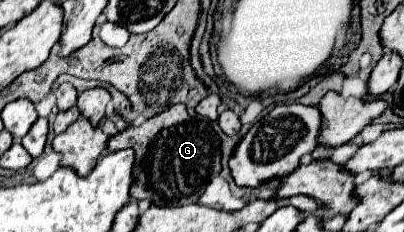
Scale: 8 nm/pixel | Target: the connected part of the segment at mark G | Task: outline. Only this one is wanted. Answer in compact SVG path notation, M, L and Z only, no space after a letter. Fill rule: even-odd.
M171 105L165 111L161 111L159 115L147 119L143 125L139 127L127 127L125 131L117 133L115 137L109 139L107 149L109 151L119 151L125 147L133 147L137 153L137 163L135 163L135 177L139 177L139 181L135 183L135 189L131 189L131 197L133 199L149 199L153 205L187 205L187 203L195 203L201 193L203 187L221 173L221 139L219 135L213 131L211 123L207 119L193 119L187 113L185 105Z

